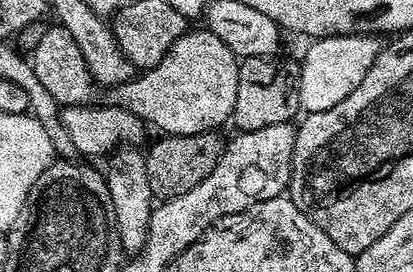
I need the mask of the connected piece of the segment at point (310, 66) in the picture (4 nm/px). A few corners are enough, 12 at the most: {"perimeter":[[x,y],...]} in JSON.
{"perimeter":[[379,36],[311,42],[300,67],[305,114],[338,107],[374,67]]}

